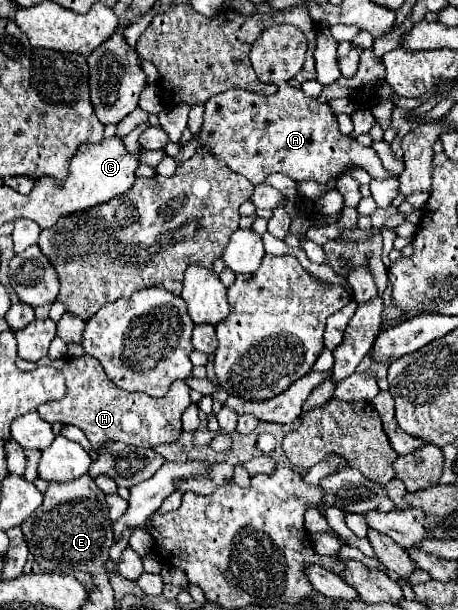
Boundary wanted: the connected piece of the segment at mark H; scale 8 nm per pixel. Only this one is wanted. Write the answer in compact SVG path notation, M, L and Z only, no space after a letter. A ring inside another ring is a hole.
M83 355L79 359L63 357L63 359L49 359L43 357L39 361L25 361L17 359L17 367L21 371L31 371L39 365L53 365L57 367L67 379L67 395L61 401L43 403L37 407L37 413L47 423L61 423L61 425L75 425L79 427L85 437L89 439L93 449L99 449L105 441L123 441L135 447L157 447L161 443L175 443L181 435L181 413L191 405L189 387L183 381L175 381L169 393L161 399L147 397L143 393L127 393L113 385L107 377L103 365L91 357Z

